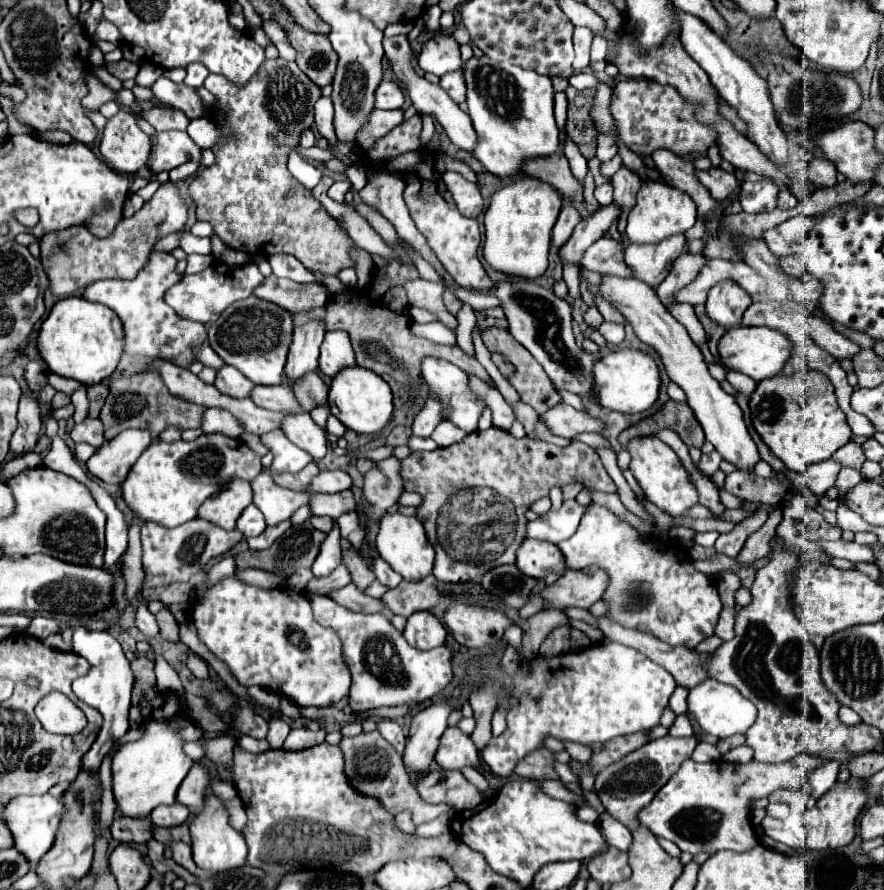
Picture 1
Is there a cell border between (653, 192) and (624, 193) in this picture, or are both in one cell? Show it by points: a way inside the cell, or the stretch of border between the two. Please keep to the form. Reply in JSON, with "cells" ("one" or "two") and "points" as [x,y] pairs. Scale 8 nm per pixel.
{"cells":"two","points":[[624,236],[625,228],[627,225],[628,213],[630,212],[630,209],[635,205],[635,200],[638,191],[642,186],[643,181]]}

